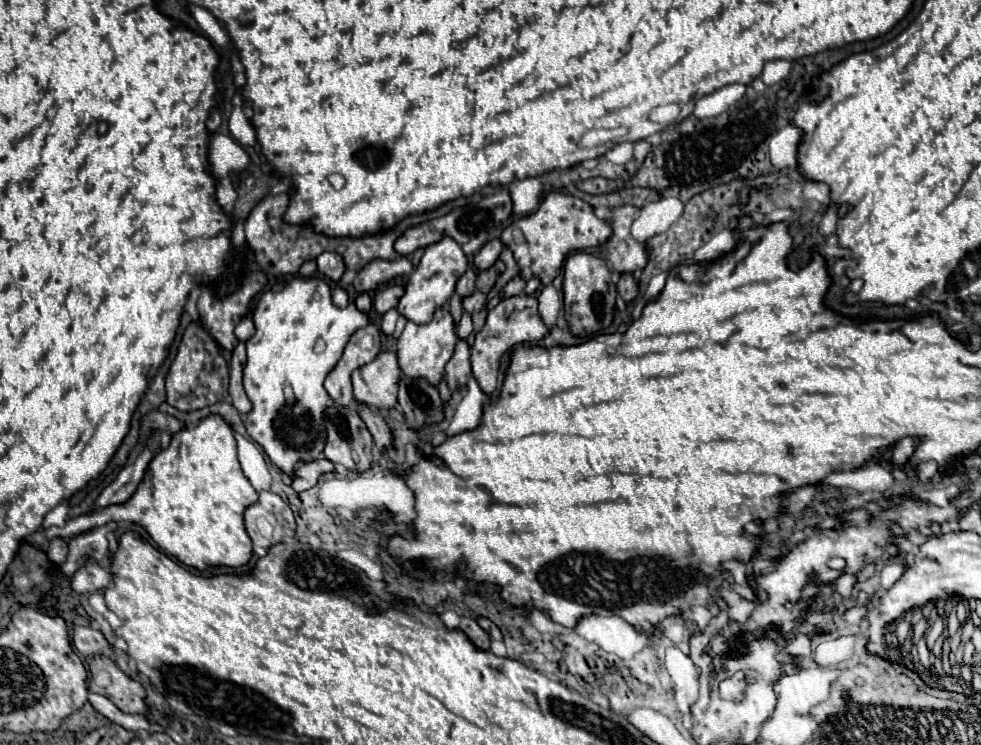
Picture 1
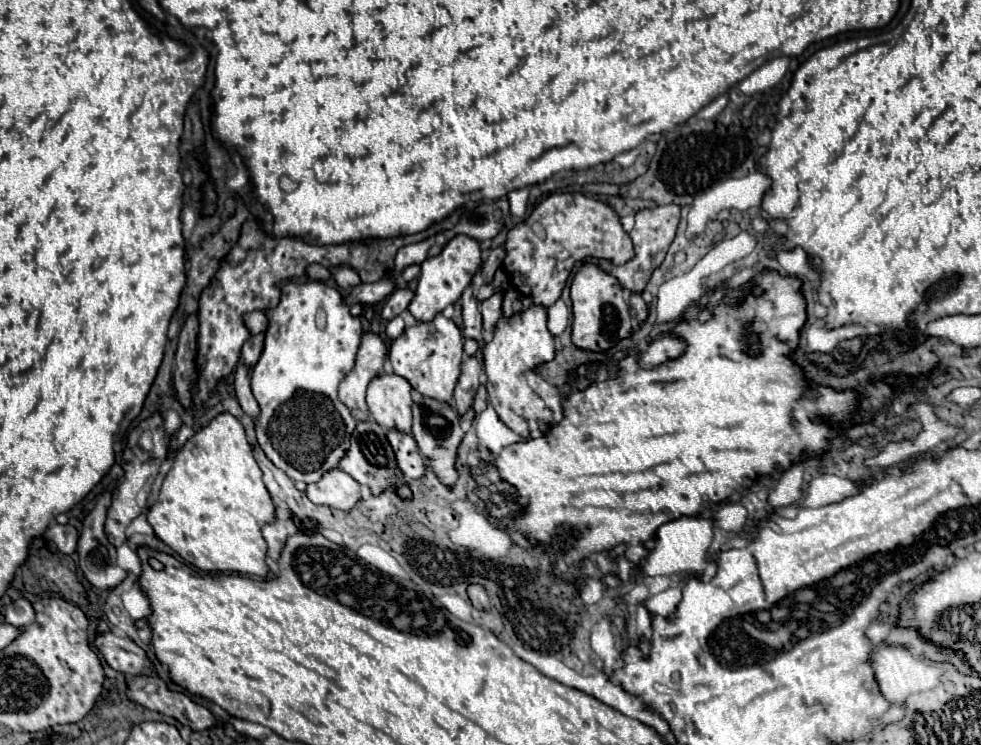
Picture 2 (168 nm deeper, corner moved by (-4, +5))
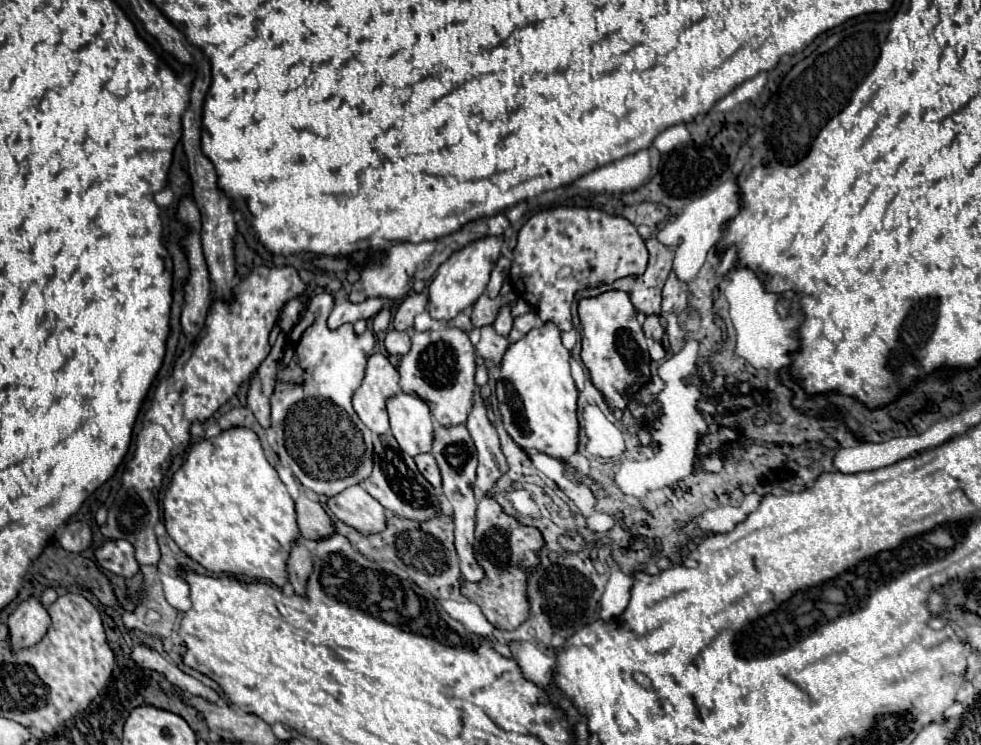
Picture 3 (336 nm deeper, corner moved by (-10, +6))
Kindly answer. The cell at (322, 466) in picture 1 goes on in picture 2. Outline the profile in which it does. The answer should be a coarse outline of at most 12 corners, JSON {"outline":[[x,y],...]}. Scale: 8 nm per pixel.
{"outline":[[339,467],[307,485],[317,505],[353,509],[361,485]]}

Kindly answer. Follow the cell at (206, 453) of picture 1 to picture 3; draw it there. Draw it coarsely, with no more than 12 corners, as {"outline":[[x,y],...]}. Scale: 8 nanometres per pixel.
{"outline":[[253,430],[195,444],[163,498],[209,572],[289,580],[295,502]]}

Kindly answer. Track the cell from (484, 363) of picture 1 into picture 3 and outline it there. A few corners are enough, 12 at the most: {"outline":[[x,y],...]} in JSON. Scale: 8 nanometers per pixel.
{"outline":[[547,322],[501,362],[503,426],[559,462],[579,446],[577,388]]}

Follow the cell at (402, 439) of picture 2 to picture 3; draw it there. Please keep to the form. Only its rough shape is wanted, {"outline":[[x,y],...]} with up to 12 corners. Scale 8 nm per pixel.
{"outline":[[431,454],[415,456],[419,472],[435,486],[441,486],[441,474]]}

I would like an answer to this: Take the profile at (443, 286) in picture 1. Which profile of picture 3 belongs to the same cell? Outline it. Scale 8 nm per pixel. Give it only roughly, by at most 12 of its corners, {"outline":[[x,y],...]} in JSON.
{"outline":[[481,238],[443,262],[429,314],[453,320],[485,292],[503,238]]}

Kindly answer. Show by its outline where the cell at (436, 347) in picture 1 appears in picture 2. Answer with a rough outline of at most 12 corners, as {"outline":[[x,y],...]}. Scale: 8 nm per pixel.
{"outline":[[439,313],[407,327],[391,369],[421,395],[453,401],[463,335]]}

